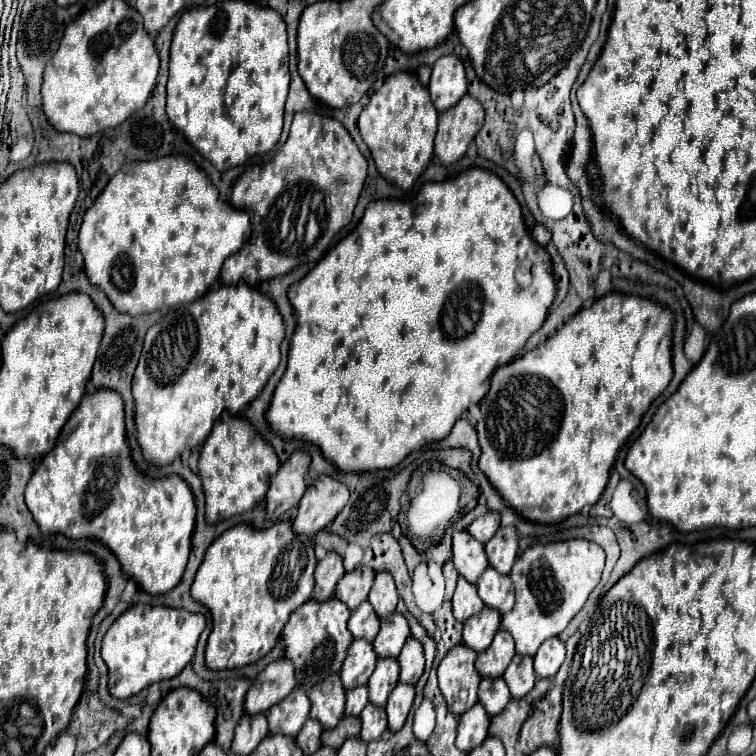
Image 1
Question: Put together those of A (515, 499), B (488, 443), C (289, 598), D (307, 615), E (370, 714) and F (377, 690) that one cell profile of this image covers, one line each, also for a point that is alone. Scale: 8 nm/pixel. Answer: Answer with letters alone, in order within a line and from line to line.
A B
C
D
E
F

